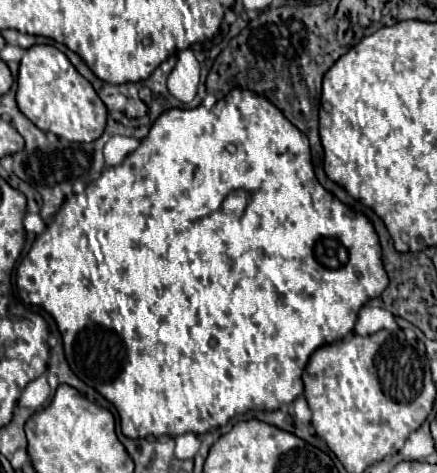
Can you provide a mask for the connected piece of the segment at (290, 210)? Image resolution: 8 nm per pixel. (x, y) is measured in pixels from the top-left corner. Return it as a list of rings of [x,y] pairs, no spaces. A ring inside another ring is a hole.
[[[241,88],[231,90],[211,108],[201,104],[193,110],[173,108],[163,112],[135,152],[121,164],[105,168],[103,174],[87,186],[85,194],[76,195],[61,206],[17,268],[17,292],[21,300],[47,310],[55,318],[71,370],[117,408],[121,432],[127,438],[157,438],[163,434],[175,438],[185,432],[205,434],[225,426],[239,412],[277,410],[283,404],[291,404],[303,394],[301,376],[313,352],[351,334],[359,310],[369,300],[379,298],[385,286],[389,286],[389,278],[371,222],[361,212],[341,204],[317,182],[305,134],[267,98]],[[227,144],[233,144],[237,150],[233,154],[227,152]]]

